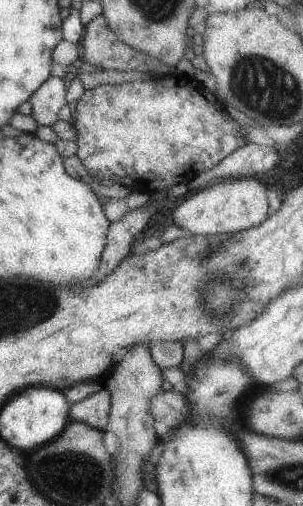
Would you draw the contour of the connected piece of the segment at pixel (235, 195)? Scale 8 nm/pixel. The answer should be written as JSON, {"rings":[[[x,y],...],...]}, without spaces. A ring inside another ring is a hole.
{"rings":[[[253,177],[231,179],[215,183],[208,188],[193,193],[191,198],[181,202],[173,210],[174,224],[191,235],[207,237],[208,235],[227,236],[253,226],[258,226],[269,216],[266,198],[267,188]]]}

